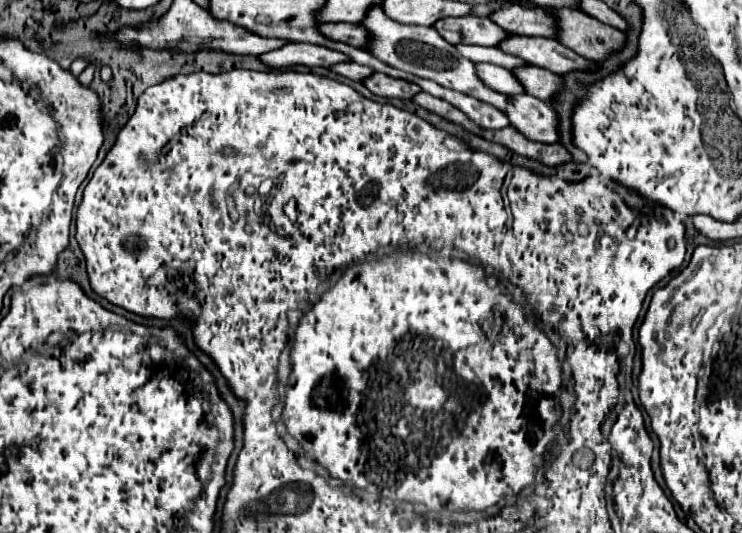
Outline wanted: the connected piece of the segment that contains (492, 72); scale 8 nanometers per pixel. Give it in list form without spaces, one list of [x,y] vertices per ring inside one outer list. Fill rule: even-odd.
[[[475,64],[475,66],[477,66],[477,74],[489,88],[495,88],[497,92],[507,94],[507,96],[525,92],[525,88],[521,86],[521,82],[515,78],[511,70],[499,68],[495,64]]]

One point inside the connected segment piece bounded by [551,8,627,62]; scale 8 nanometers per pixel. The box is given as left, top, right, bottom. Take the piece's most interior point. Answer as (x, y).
(582, 33)

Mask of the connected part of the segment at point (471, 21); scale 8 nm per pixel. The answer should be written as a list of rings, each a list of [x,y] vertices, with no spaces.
[[[465,16],[465,18],[443,18],[435,24],[441,36],[451,44],[479,44],[479,46],[499,46],[509,32],[499,28],[489,18]]]

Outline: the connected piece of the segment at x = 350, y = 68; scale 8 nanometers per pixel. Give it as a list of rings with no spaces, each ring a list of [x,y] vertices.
[[[345,62],[345,64],[335,64],[333,70],[341,76],[347,76],[351,80],[365,80],[367,76],[371,76],[375,70],[373,68],[367,68],[367,66],[361,66],[361,64],[355,64],[355,62]]]

